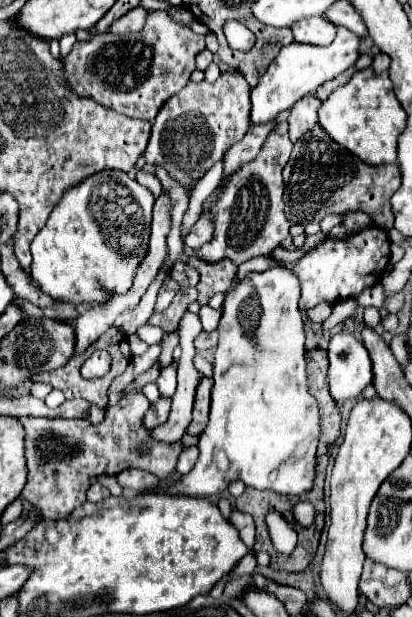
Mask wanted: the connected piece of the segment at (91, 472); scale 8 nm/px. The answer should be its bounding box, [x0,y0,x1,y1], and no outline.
[18,390,182,518]

